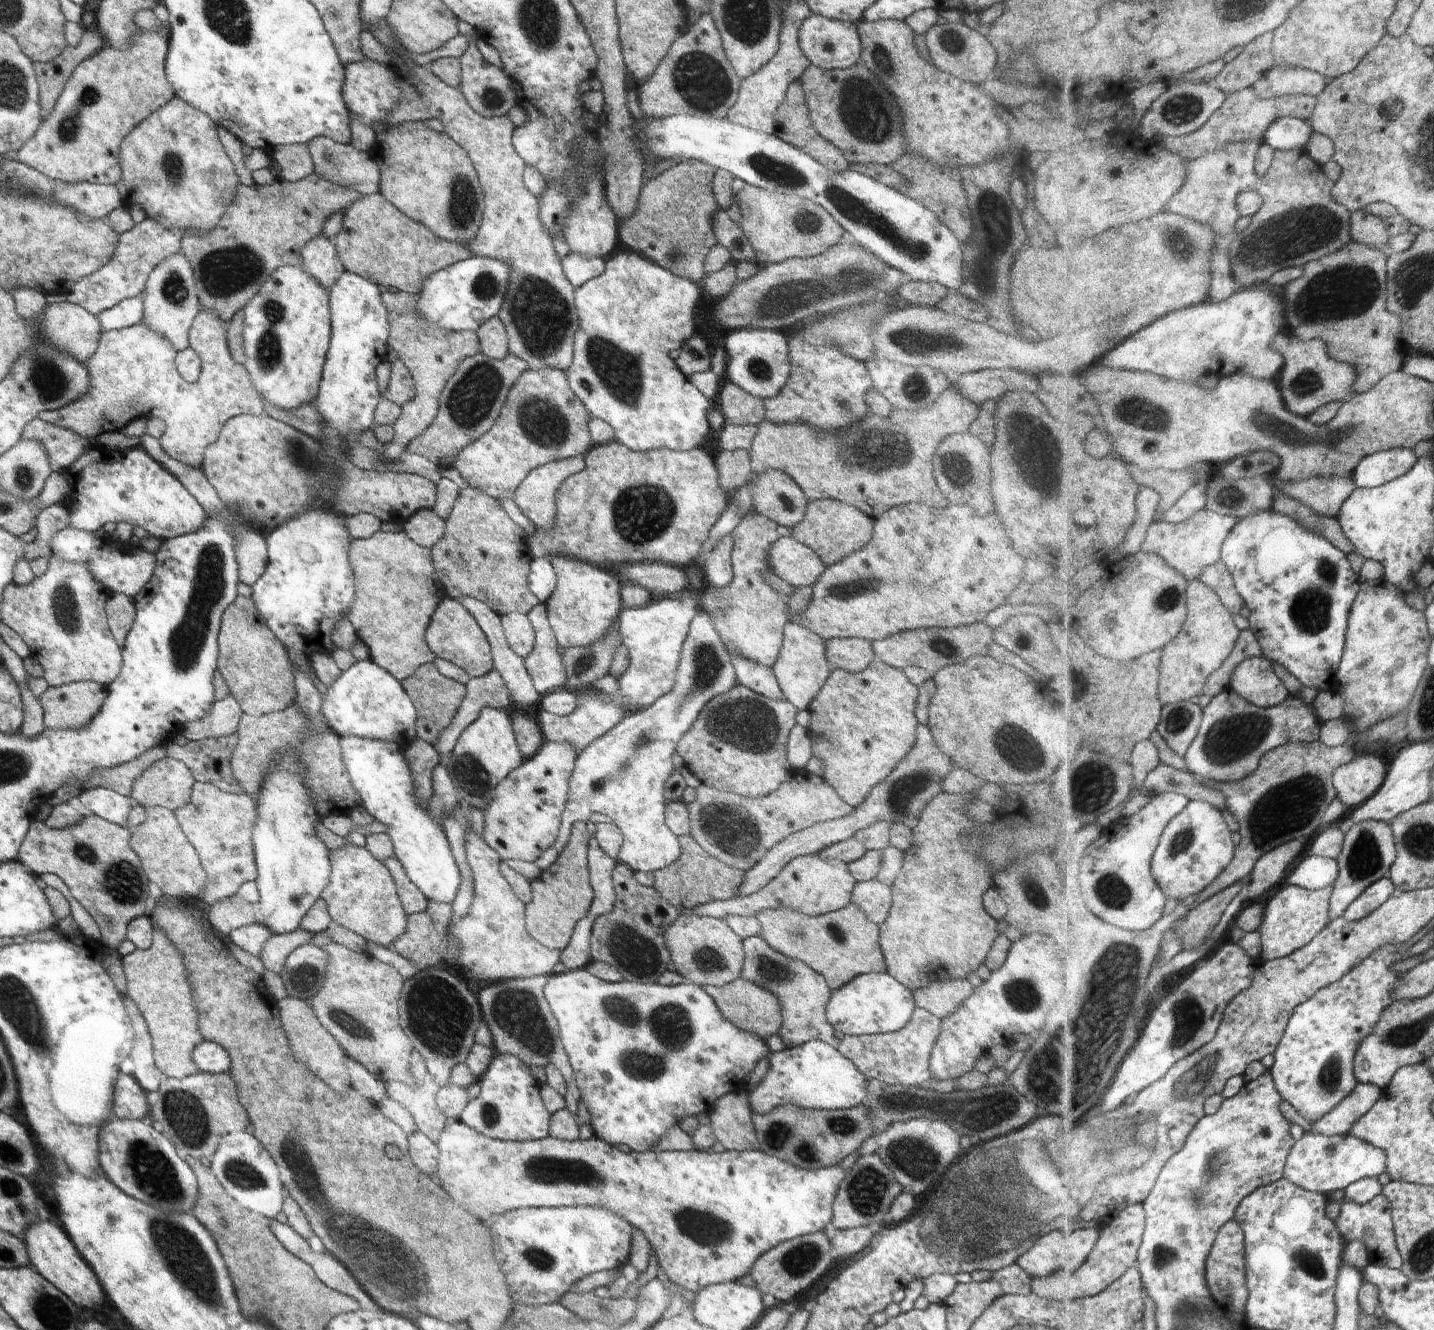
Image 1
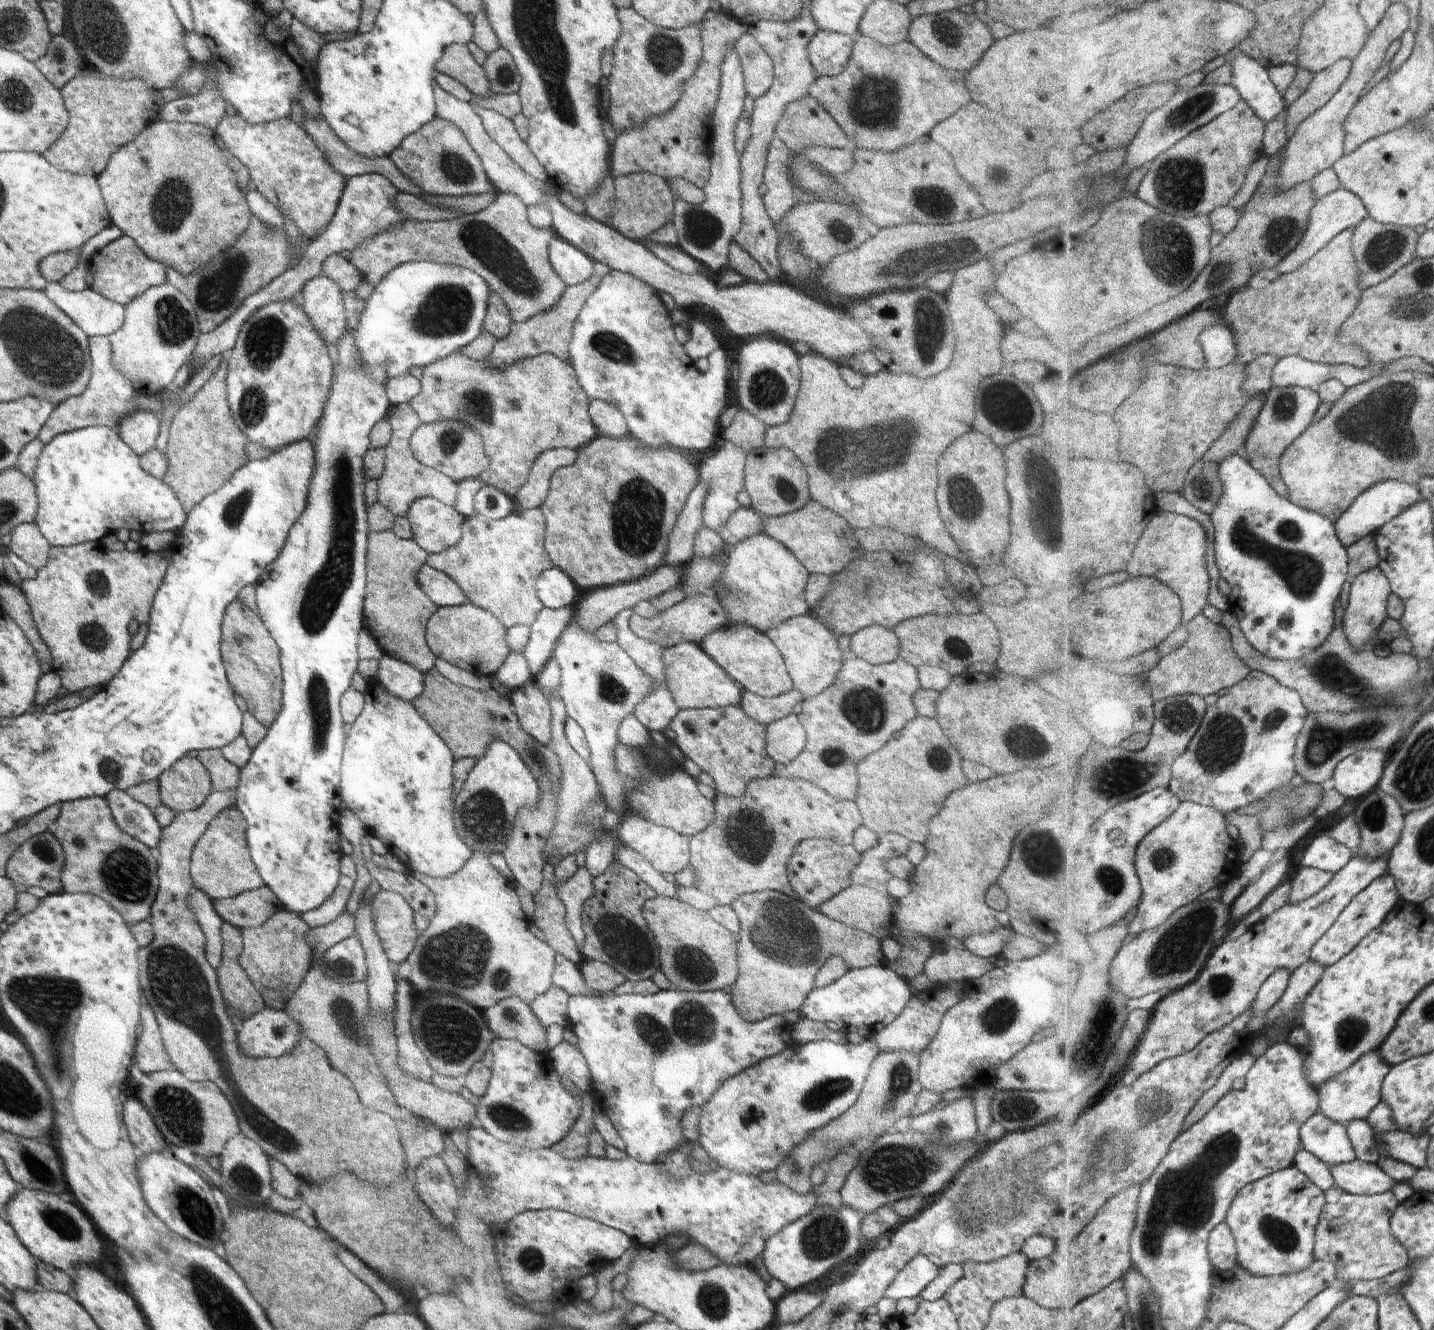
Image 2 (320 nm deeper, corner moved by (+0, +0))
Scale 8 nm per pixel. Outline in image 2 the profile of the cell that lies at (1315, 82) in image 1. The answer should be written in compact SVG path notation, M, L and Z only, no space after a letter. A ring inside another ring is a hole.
M1243 100L1238 107L1195 130L1174 148L1168 149L1158 159L1153 160L1141 180L1138 196L1156 208L1162 208L1170 214L1182 217L1210 216L1218 207L1228 206L1236 198L1236 194L1242 190L1250 166L1260 156L1266 154L1264 141L1267 123L1248 101Z

